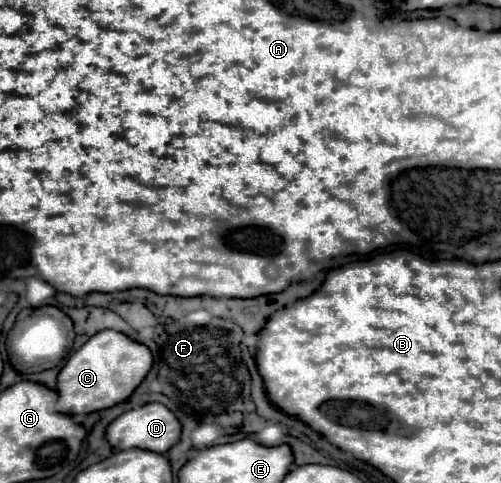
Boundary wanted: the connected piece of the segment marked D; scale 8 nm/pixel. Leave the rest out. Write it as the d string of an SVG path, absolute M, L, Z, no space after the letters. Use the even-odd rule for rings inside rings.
M147 403L139 409L131 409L123 415L119 415L107 429L107 441L115 451L125 449L149 449L155 453L167 453L173 445L181 441L181 423L179 419L161 403Z

